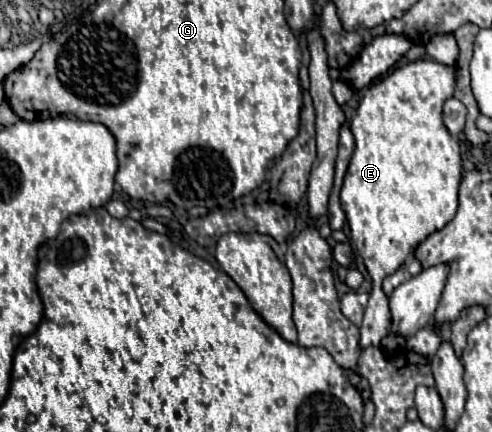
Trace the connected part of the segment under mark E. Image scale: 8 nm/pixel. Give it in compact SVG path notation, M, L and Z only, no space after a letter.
M416 60L394 68L390 74L376 80L360 100L356 114L350 122L354 136L354 152L350 158L340 202L350 224L352 240L362 254L366 270L374 282L366 306L364 322L360 326L360 348L380 346L380 340L390 332L388 298L382 292L382 280L396 272L414 248L432 232L444 228L458 208L458 184L462 176L460 146L442 122L442 106L454 94L454 68L434 60Z

